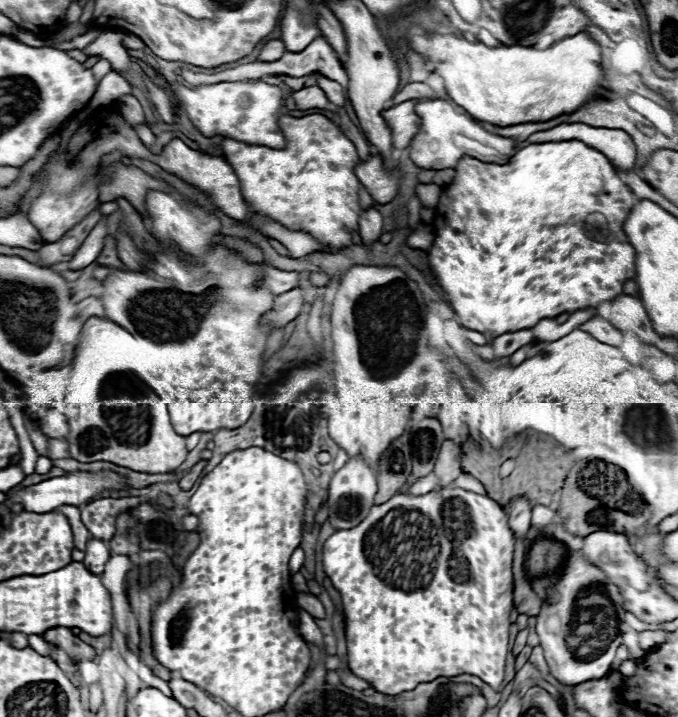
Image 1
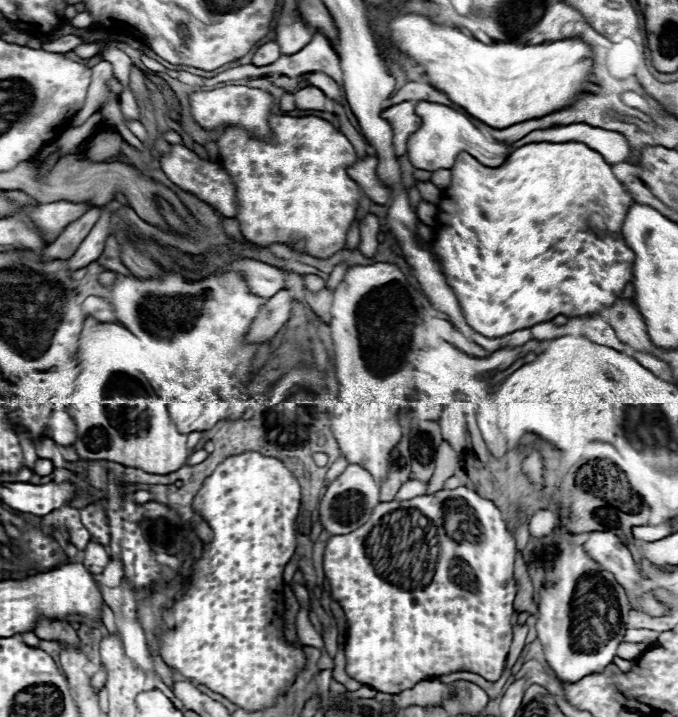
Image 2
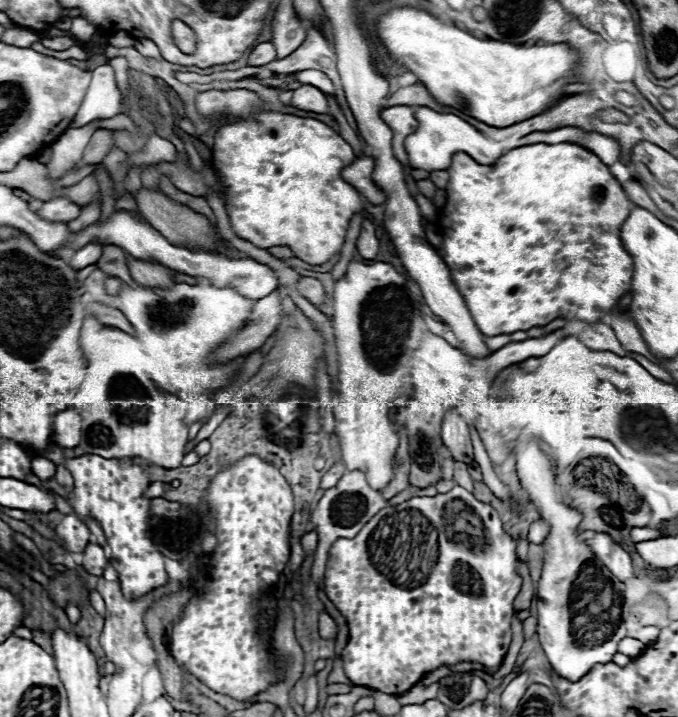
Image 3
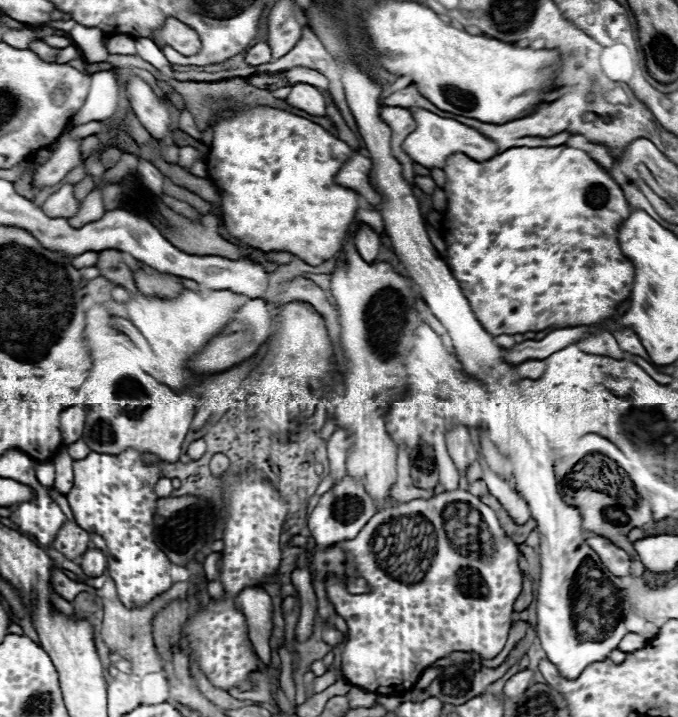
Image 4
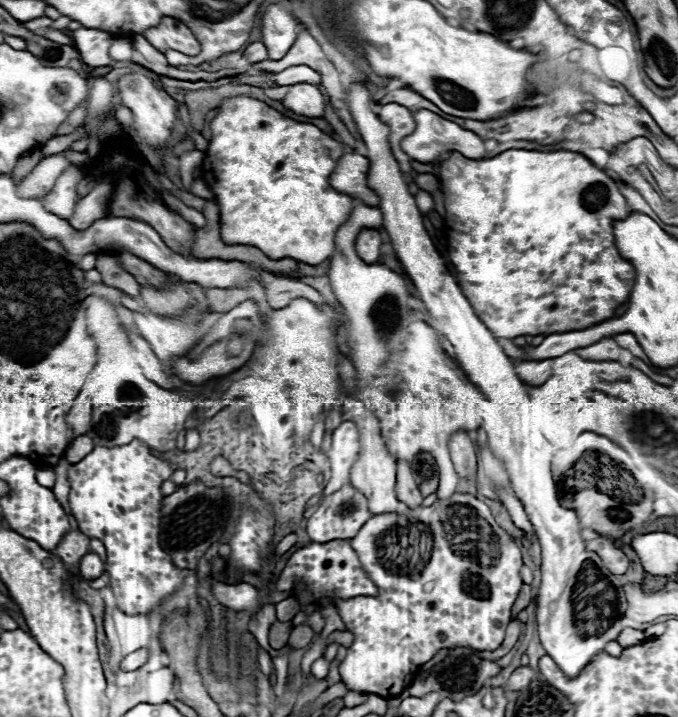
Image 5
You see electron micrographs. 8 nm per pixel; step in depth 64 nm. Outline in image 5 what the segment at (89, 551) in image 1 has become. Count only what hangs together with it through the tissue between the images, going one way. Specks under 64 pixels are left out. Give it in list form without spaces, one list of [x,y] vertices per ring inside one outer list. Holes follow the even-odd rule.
[[[88,552],[82,560],[80,560],[80,572],[86,580],[94,580],[98,578],[102,572],[104,572],[104,562],[98,554],[94,552]]]

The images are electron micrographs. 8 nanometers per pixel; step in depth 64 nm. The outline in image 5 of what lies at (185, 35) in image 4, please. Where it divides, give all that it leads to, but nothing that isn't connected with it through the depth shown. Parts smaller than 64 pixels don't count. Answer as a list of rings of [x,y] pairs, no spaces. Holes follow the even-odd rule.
[[[164,18],[158,26],[148,28],[144,38],[160,52],[166,52],[168,48],[200,48],[200,42],[190,28],[174,18]]]

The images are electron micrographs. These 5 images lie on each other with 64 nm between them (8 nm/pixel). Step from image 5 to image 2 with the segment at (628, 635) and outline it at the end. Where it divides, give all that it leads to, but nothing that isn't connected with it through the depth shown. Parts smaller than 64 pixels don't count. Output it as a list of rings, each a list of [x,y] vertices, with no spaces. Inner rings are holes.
[[[622,642],[622,644],[618,646],[618,656],[620,656],[620,658],[626,658],[626,660],[632,660],[632,658],[638,658],[644,650],[646,650],[646,646],[642,646],[642,644]]]

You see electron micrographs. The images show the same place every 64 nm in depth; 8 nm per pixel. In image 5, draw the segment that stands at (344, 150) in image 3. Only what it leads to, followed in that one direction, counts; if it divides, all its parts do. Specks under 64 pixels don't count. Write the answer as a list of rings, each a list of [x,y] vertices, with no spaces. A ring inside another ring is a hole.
[[[246,96],[224,100],[222,106],[218,108],[216,118],[210,122],[210,130],[212,130],[212,140],[210,140],[210,146],[206,150],[206,158],[204,158],[204,164],[202,164],[202,178],[212,188],[214,196],[216,196],[216,202],[220,206],[220,234],[222,234],[222,240],[226,240],[226,244],[254,244],[256,248],[262,248],[262,252],[266,252],[268,256],[290,256],[290,258],[306,262],[310,266],[316,266],[316,264],[328,260],[336,250],[336,242],[334,240],[336,240],[338,228],[348,220],[350,212],[356,206],[356,200],[352,196],[342,194],[342,192],[338,192],[334,188],[328,190],[330,188],[330,182],[328,182],[330,174],[334,172],[338,160],[342,158],[342,154],[348,148],[344,144],[336,142],[334,138],[330,138],[328,134],[324,134],[318,126],[308,124],[308,122],[292,120],[292,118],[280,114],[278,110],[266,106],[264,102],[254,100],[254,98],[246,98]]]

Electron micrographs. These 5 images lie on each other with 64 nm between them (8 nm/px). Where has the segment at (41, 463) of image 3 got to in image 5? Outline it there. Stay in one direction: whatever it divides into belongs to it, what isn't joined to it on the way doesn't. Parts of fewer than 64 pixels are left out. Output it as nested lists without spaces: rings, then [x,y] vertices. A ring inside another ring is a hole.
[[[38,468],[36,470],[36,480],[42,486],[54,486],[54,480],[56,480],[54,468]]]

